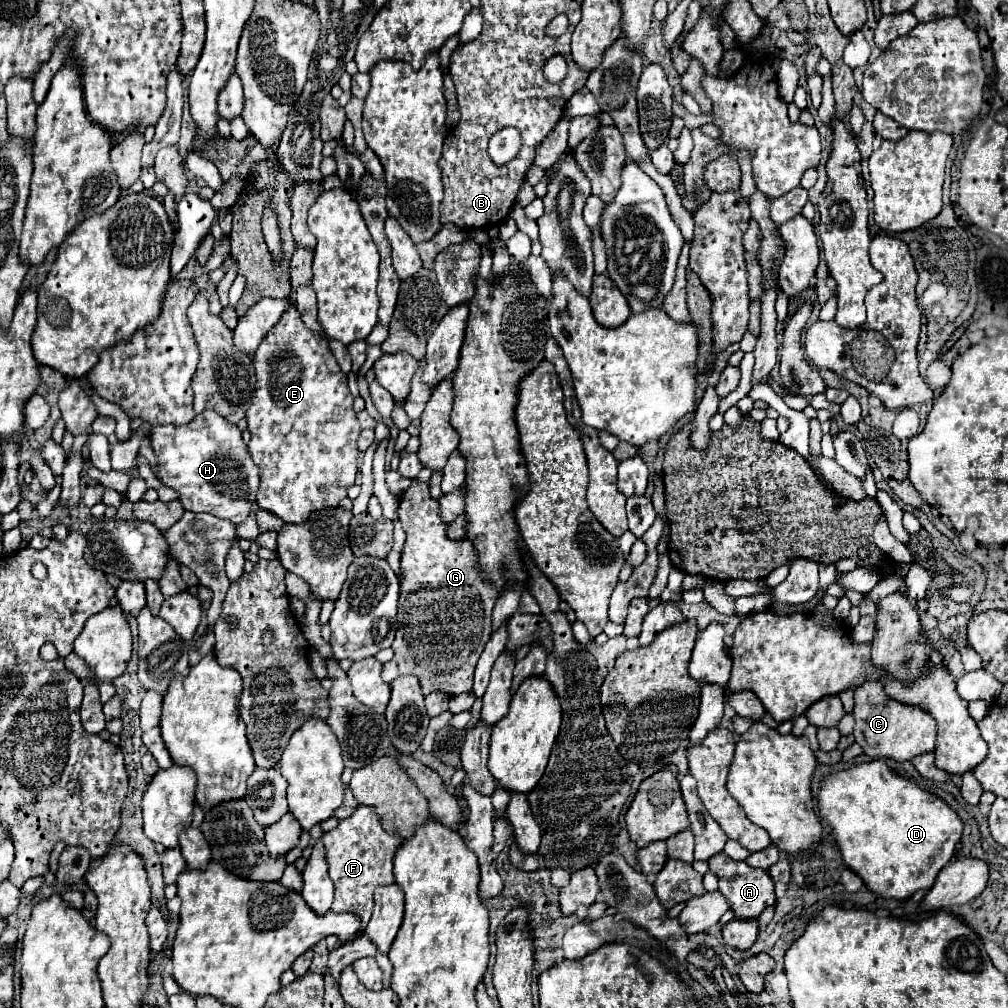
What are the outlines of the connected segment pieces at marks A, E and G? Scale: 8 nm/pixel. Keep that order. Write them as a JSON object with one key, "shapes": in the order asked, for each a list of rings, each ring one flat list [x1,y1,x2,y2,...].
{"shapes":[[[727,854,713,856,709,860,709,868,711,868,711,872,717,874,719,892,729,900,731,910,737,920,755,920,765,912,765,908,775,906,775,902,777,902,775,882,771,880,769,872,759,872,759,868,751,868,747,862,731,860]],[[291,296,279,322,259,344,253,364,257,388,253,404,247,410,247,424,251,432,249,452,261,474,257,504,287,524,303,524,313,512,339,506,357,478,357,438,361,428,353,410,353,396,347,388,347,376,331,354,329,342,317,332,305,328]],[[413,480,411,488,401,496,399,520,407,534,401,554,401,596,397,614,399,628,391,646,395,656,383,664,383,682,391,684,397,676,413,674,421,682,423,696,431,692,443,692,447,696,471,692,477,660,491,638,491,610,499,594,495,586,483,582,473,544,469,540,447,538,447,526,439,520,439,504,429,496,427,484]]]}

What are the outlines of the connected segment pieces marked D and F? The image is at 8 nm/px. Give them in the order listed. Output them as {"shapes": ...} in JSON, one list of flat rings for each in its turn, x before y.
{"shapes":[[[883,760,863,762,849,770,829,774,819,790,819,812,833,828,845,864,863,878,871,892,883,898,903,900,917,890,929,890,939,870,953,860,963,836,963,822,945,800,897,776]],[[361,806,349,816,341,820,339,826,321,838,327,850,329,876,335,884,335,902,331,906,333,912,355,912,361,918,361,924,367,926,373,912,373,892,379,886,393,884,393,856,401,846,399,836,391,836,379,824,379,816,375,816,373,808]]]}

